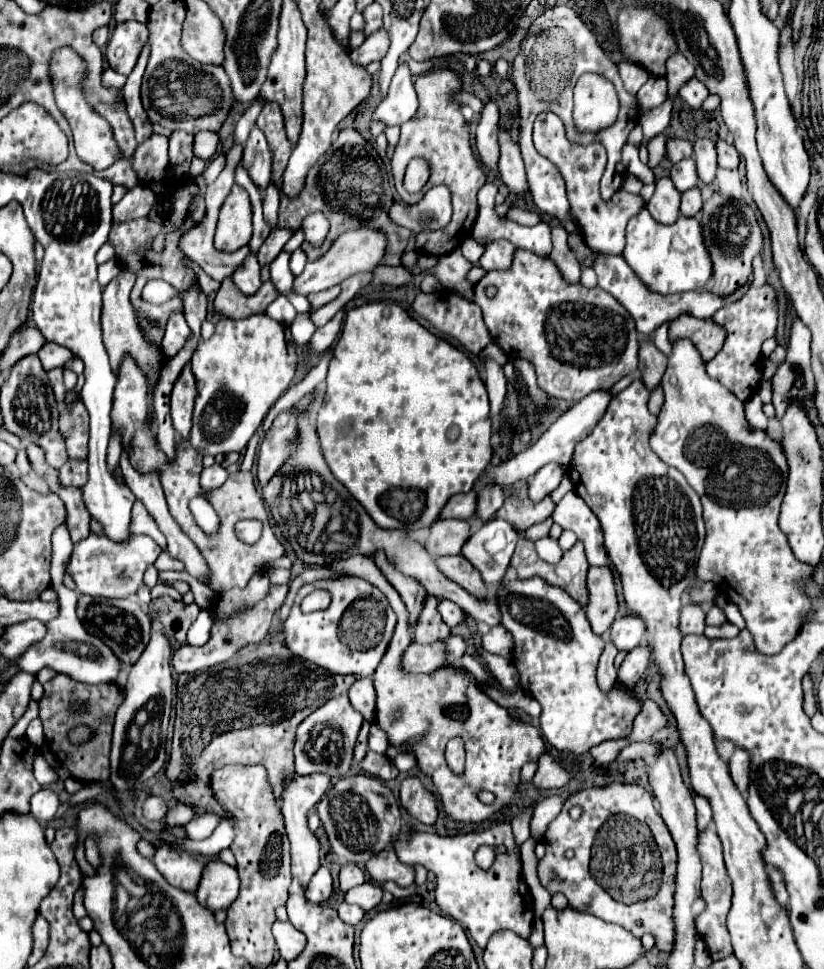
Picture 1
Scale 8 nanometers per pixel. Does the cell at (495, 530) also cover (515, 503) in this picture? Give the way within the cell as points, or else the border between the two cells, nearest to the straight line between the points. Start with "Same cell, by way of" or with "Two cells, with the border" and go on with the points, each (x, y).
Two cells, with the border (492, 520), (504, 519), (505, 521), (507, 521), (507, 523), (510, 523), (514, 528), (516, 528), (516, 530), (518, 530), (518, 532), (522, 534)

